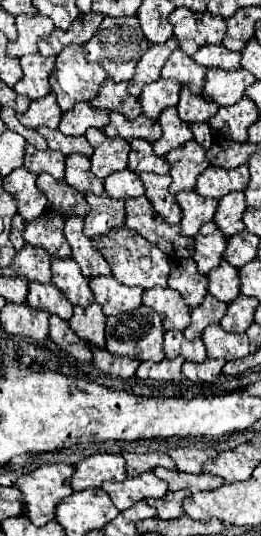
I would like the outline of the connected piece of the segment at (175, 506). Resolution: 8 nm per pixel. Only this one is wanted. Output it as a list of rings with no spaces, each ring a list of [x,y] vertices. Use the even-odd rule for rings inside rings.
[[[167,492],[163,498],[153,500],[153,506],[157,508],[157,516],[163,520],[171,520],[171,518],[181,518],[185,512],[181,508],[181,492]]]

